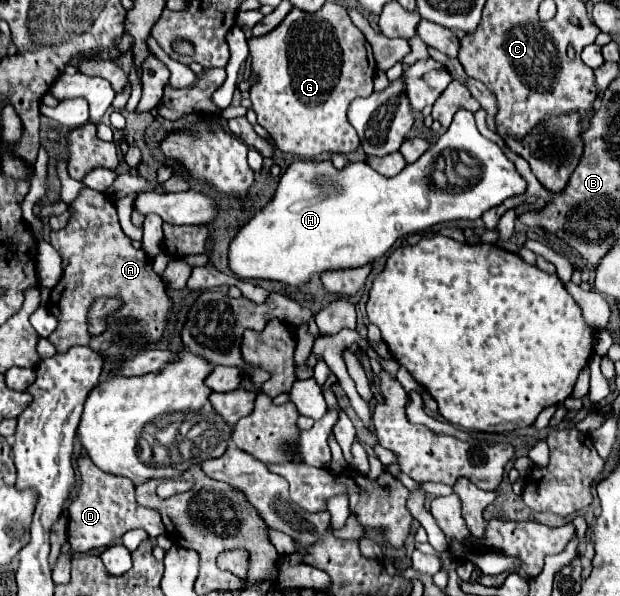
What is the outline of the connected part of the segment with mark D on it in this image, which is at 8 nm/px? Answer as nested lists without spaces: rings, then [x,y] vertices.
[[[89,456],[77,458],[77,468],[81,474],[81,486],[75,500],[69,504],[69,542],[75,552],[89,552],[91,548],[107,548],[117,542],[125,532],[141,528],[149,538],[157,538],[165,532],[161,514],[151,508],[143,508],[135,500],[135,484],[129,478],[113,476],[99,470]]]

